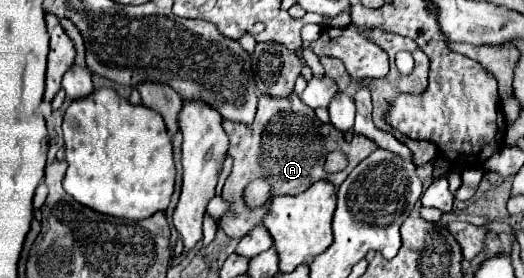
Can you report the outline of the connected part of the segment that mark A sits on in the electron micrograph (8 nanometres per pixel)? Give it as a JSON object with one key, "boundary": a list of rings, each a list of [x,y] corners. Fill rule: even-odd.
{"boundary":[[[292,91],[292,97],[260,95],[260,115],[256,115],[252,125],[224,121],[224,131],[230,139],[228,155],[234,159],[234,165],[232,165],[232,173],[228,175],[224,184],[222,196],[228,201],[234,201],[234,215],[232,217],[226,215],[224,221],[220,221],[220,227],[230,239],[242,239],[254,225],[258,225],[264,213],[268,213],[268,205],[272,203],[272,197],[298,195],[306,191],[312,183],[316,183],[316,173],[324,169],[328,153],[340,149],[348,157],[348,167],[332,175],[332,183],[340,187],[342,181],[348,177],[348,173],[360,161],[364,161],[364,157],[368,157],[374,149],[378,149],[378,145],[372,139],[358,135],[358,133],[354,133],[354,137],[347,141],[344,134],[337,131],[332,123],[320,123],[316,119],[314,109],[300,111],[300,107],[292,107],[292,101],[302,101],[296,91]],[[254,179],[266,179],[272,185],[268,201],[256,209],[244,205],[242,199],[242,193],[248,181],[254,181]],[[228,221],[230,221],[230,227],[228,227]]]}

